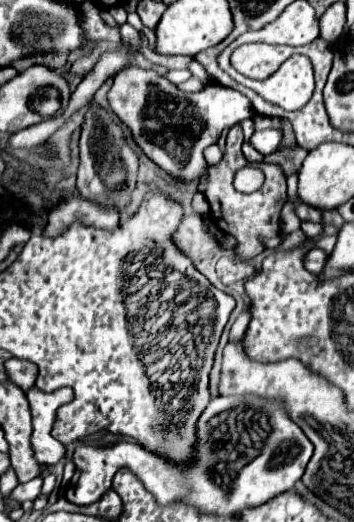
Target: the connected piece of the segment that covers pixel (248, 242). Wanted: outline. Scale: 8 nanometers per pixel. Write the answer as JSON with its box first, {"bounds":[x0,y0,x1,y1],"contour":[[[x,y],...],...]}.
{"bounds":[197,128,287,260],"contour":[[[231,128],[229,136],[227,136],[227,150],[223,154],[223,160],[215,166],[209,166],[207,172],[201,176],[201,182],[197,186],[197,190],[207,198],[209,206],[211,206],[211,216],[215,220],[215,224],[225,230],[227,234],[233,234],[237,238],[237,254],[243,260],[251,260],[253,256],[257,256],[261,252],[261,242],[255,240],[257,236],[265,236],[265,238],[273,238],[281,234],[281,226],[279,226],[279,214],[281,208],[287,200],[287,186],[285,186],[285,174],[281,170],[279,164],[267,164],[261,162],[257,164],[263,172],[265,172],[265,184],[261,190],[253,192],[253,194],[241,194],[233,188],[233,176],[239,168],[247,166],[249,162],[245,160],[243,152],[241,152],[241,144],[243,144],[243,132],[241,128]]]}

